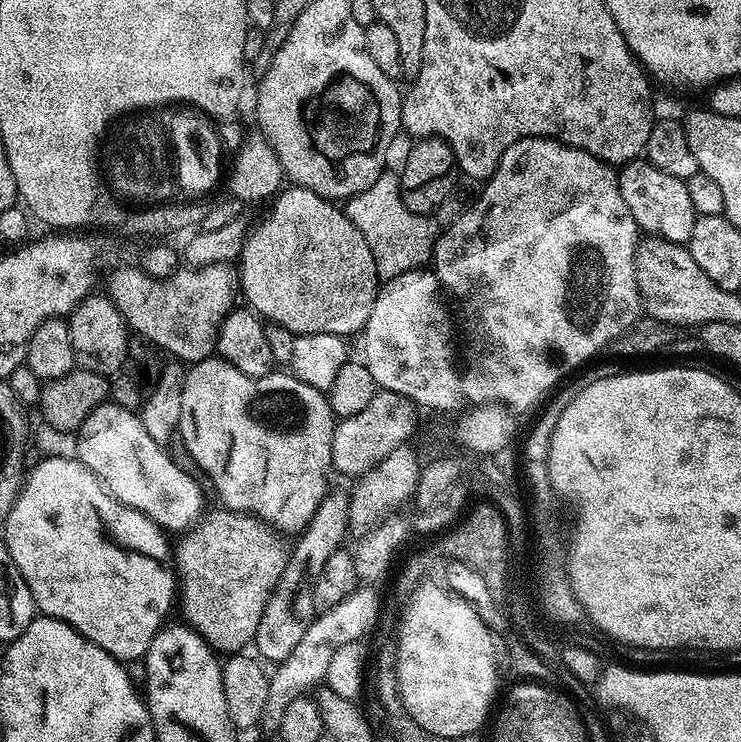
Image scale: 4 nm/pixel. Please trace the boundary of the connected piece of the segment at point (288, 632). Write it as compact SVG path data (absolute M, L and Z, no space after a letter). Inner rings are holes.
M347 491L325 492L318 510L314 510L314 518L310 518L308 525L295 537L296 545L291 545L282 578L278 578L276 588L266 602L266 610L262 610L262 622L258 622L254 648L257 648L255 651L265 661L279 662L290 658L294 646L298 646L302 634L306 634L306 630L312 625L318 612L314 606L316 579L318 574L322 574L322 566L326 566L330 554L341 551L343 544L340 543L343 542L344 535L350 532L348 519L351 501L351 495Z

